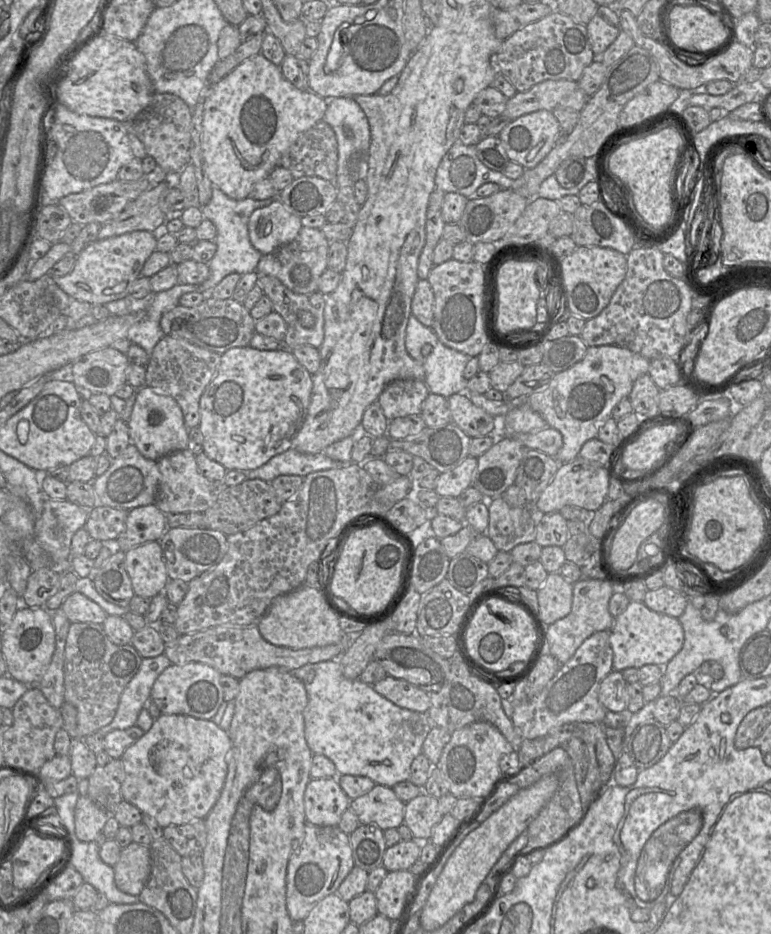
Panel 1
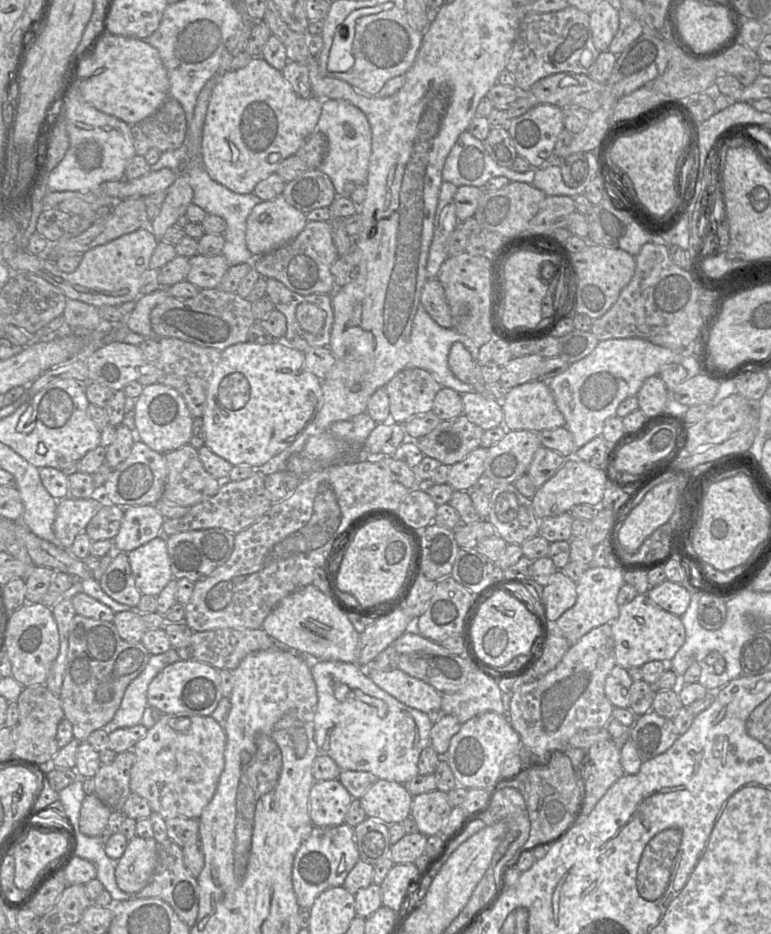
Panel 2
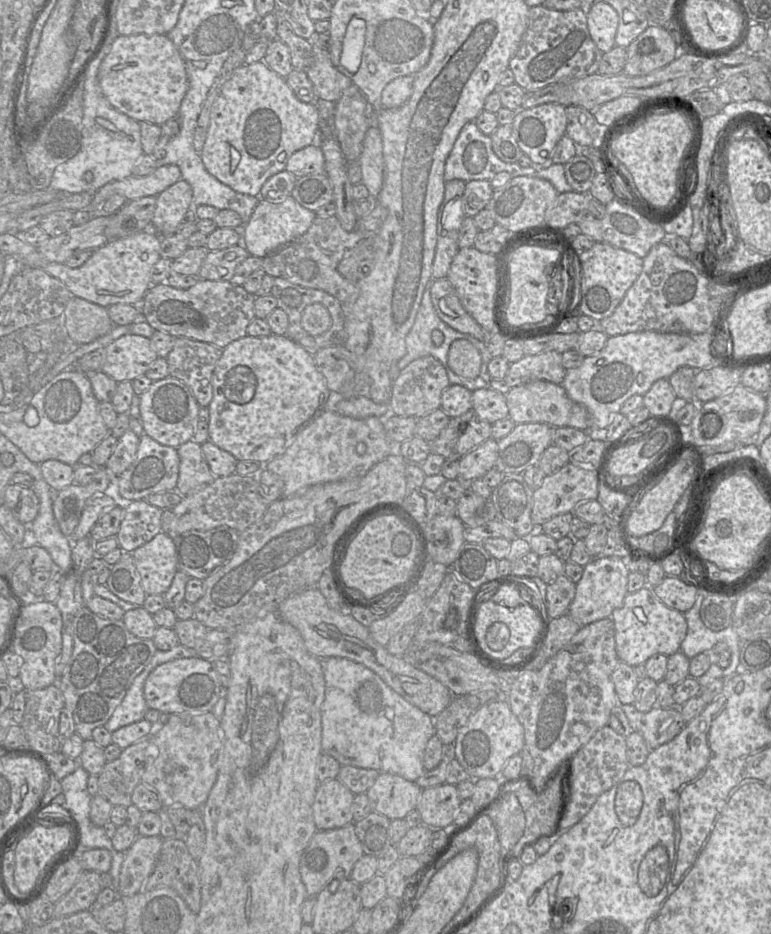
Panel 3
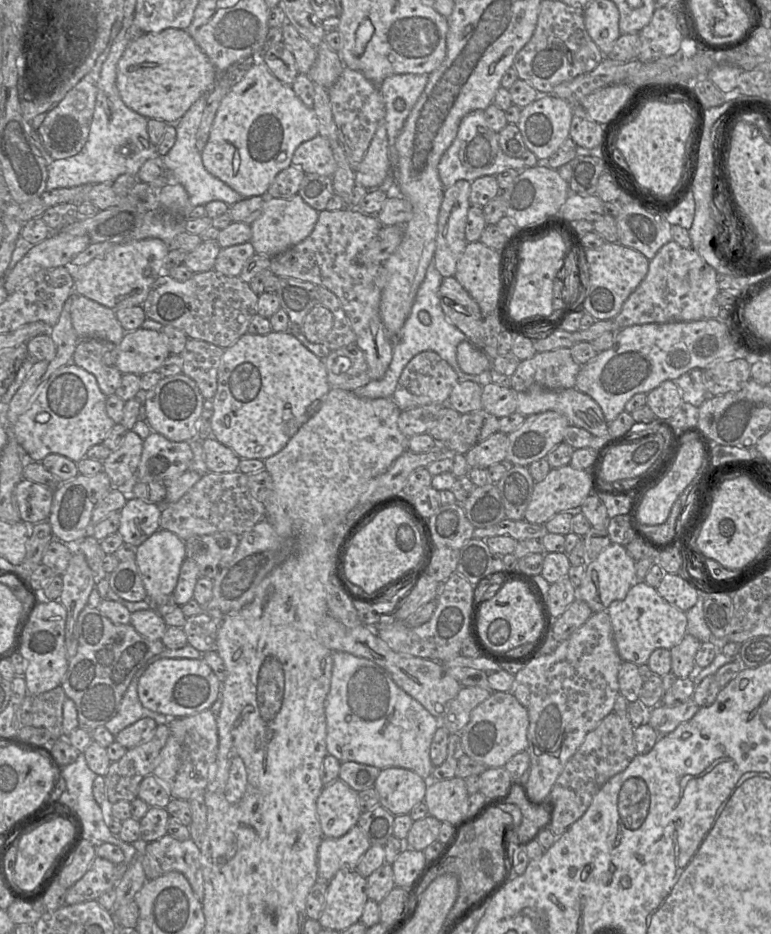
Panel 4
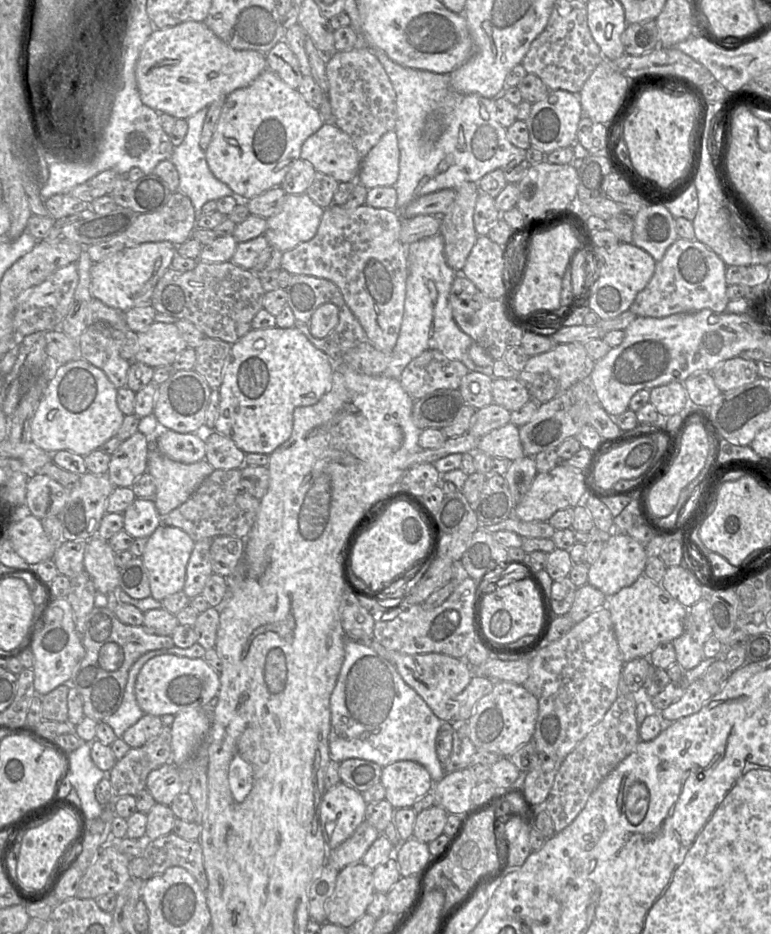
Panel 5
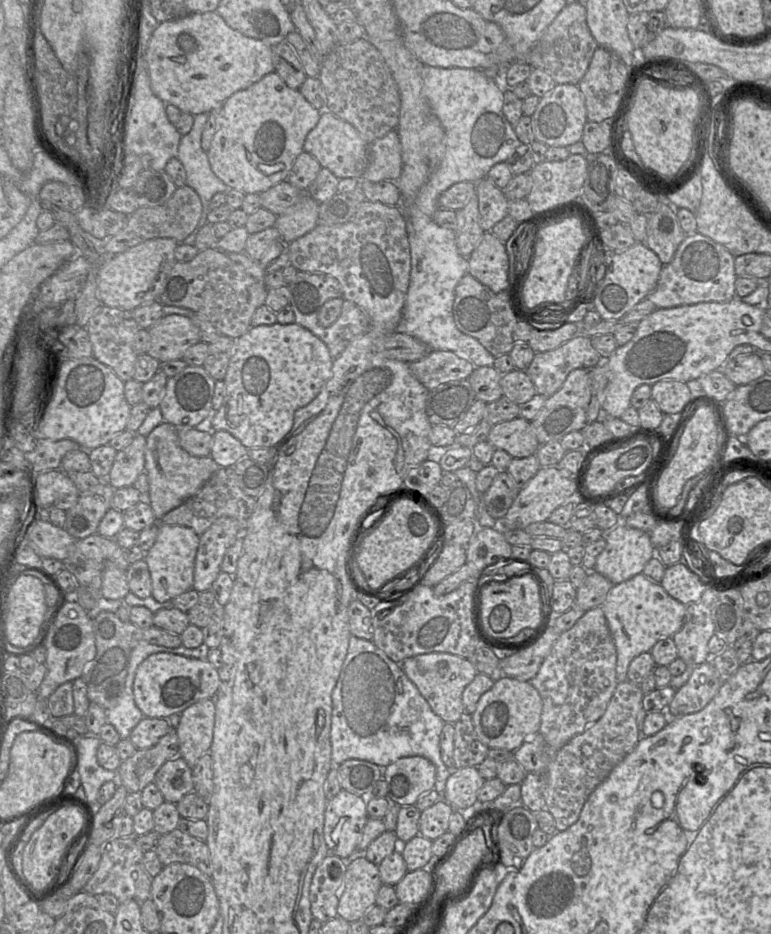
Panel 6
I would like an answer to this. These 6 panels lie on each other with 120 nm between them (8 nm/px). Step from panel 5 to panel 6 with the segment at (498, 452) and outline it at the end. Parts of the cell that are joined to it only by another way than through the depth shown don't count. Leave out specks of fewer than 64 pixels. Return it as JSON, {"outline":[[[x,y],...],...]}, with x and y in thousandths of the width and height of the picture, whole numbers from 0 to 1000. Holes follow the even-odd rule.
{"outline":[[[676,446],[639,455],[632,472],[665,490],[694,487],[700,479],[689,451]]]}

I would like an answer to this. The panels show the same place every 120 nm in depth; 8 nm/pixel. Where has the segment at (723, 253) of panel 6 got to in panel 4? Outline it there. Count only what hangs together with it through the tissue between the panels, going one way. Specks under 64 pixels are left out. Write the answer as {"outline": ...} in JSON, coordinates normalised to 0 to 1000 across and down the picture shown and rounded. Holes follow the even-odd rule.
{"outline":[[[870,257],[861,261],[842,279],[840,291],[830,305],[809,323],[804,335],[796,340],[802,352],[839,346],[864,346],[904,344],[931,340],[934,327],[930,316],[934,313],[930,303],[931,291],[920,284],[899,266],[886,266]]]}

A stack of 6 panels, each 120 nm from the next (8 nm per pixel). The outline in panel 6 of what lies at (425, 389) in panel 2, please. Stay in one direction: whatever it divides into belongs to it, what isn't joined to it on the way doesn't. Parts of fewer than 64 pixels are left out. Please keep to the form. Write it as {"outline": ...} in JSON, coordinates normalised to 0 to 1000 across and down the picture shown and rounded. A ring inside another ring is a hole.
{"outline":[[[558,376],[543,387],[529,389],[541,407],[556,419],[586,408],[607,406],[616,392],[585,376]]]}

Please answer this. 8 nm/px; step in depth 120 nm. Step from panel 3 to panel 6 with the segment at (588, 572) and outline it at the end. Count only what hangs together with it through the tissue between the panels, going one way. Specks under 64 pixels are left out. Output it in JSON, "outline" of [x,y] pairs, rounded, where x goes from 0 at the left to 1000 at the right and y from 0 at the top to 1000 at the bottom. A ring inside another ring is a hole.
{"outline":[[[804,559],[785,571],[786,585],[776,594],[770,611],[786,618],[795,625],[809,623],[834,612],[840,601],[851,594],[842,570],[813,563]]]}

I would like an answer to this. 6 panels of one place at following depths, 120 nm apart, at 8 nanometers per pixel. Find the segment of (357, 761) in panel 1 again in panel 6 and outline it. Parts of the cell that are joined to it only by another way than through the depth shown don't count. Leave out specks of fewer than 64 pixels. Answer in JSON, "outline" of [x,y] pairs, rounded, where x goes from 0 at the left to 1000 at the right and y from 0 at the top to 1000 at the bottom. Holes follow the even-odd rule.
{"outline":[[[454,682],[451,698],[436,734],[431,741],[429,798],[432,819],[442,819],[453,813],[475,814],[493,821],[502,821],[519,812],[547,809],[565,821],[564,846],[575,850],[577,818],[571,802],[571,787],[577,773],[562,762],[542,737],[520,714],[506,706],[482,686]]]}

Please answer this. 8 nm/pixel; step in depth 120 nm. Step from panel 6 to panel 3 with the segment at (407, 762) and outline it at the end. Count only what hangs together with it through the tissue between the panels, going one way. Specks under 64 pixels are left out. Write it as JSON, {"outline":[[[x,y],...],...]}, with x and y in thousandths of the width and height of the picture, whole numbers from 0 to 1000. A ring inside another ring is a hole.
{"outline":[[[493,828],[486,838],[475,848],[484,868],[502,875],[505,878],[525,877],[528,872],[540,866],[545,857],[547,844],[538,837],[507,828]]]}

